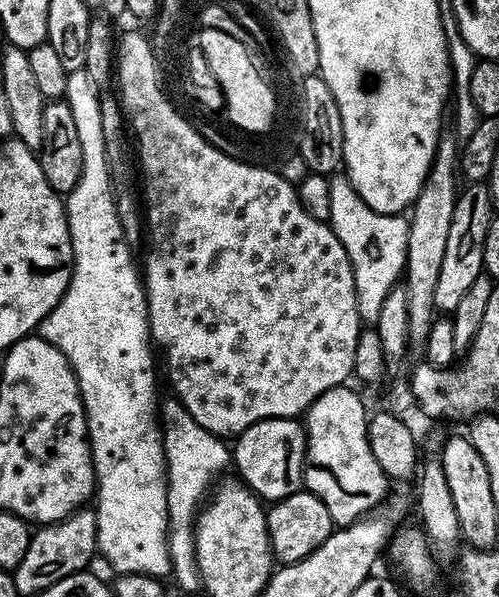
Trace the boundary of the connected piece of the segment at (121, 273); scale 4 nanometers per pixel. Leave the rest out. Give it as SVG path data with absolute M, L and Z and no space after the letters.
M84 68L70 70L67 80L67 92L64 102L71 108L71 116L75 120L75 129L79 135L79 144L83 144L83 176L79 176L79 184L64 199L65 215L69 225L69 235L73 245L73 275L65 294L59 300L59 304L41 321L39 327L40 337L46 338L71 364L73 374L77 377L77 384L81 387L81 403L85 409L85 427L89 429L89 448L93 451L93 476L95 479L95 509L97 511L97 554L105 557L117 574L146 574L152 578L164 579L173 569L171 556L169 555L169 517L167 516L167 472L165 471L165 439L163 427L159 421L159 393L157 394L157 378L153 375L154 347L149 336L149 306L145 302L145 288L139 277L139 270L133 267L133 254L130 243L125 240L125 230L121 227L119 212L117 211L117 198L113 194L113 178L105 137L103 136L103 118L101 116L102 97L97 96L98 83L87 76Z

